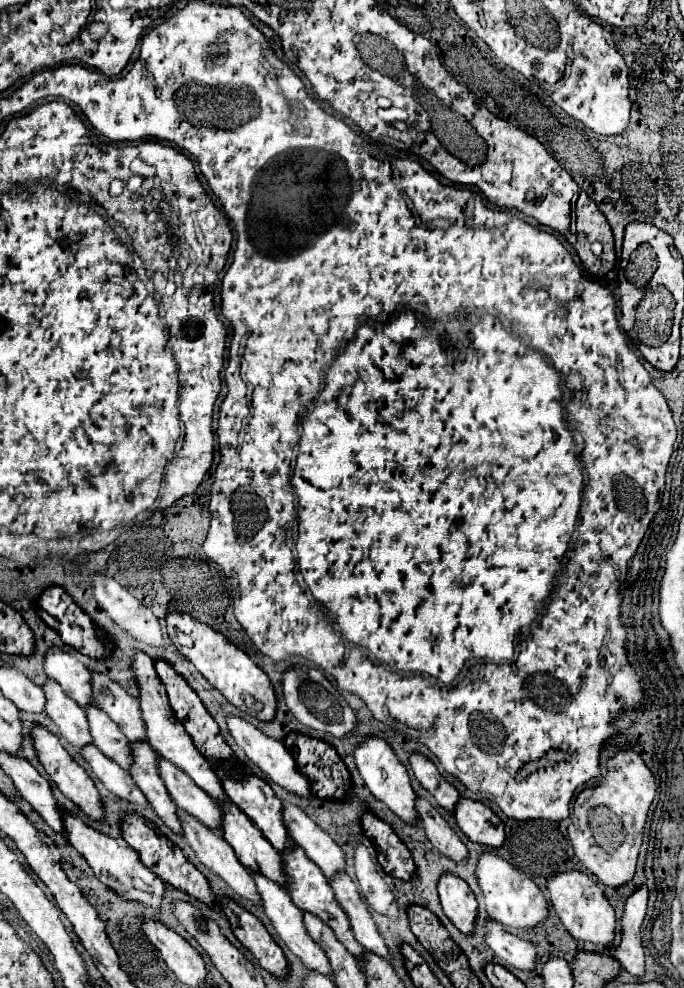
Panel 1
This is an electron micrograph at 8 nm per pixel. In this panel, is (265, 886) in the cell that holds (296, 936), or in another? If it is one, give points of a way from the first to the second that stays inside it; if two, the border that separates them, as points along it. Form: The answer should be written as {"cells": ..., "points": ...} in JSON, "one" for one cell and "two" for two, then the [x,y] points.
{"cells":"one","points":[[287,929]]}

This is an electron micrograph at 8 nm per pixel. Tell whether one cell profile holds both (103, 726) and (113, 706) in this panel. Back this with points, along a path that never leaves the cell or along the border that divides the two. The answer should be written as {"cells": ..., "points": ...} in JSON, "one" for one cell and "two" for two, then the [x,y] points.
{"cells":"two","points":[[94,703],[118,725],[118,728],[127,736],[129,741]]}

